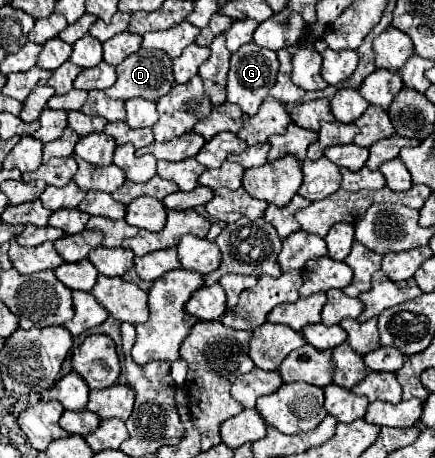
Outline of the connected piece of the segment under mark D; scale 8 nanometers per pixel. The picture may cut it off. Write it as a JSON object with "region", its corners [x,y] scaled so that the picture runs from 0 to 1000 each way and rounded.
{"region":[[[324,105],[269,144],[269,179],[246,197],[246,210],[264,218],[366,218],[393,188],[402,188],[393,127],[375,109]]]}

